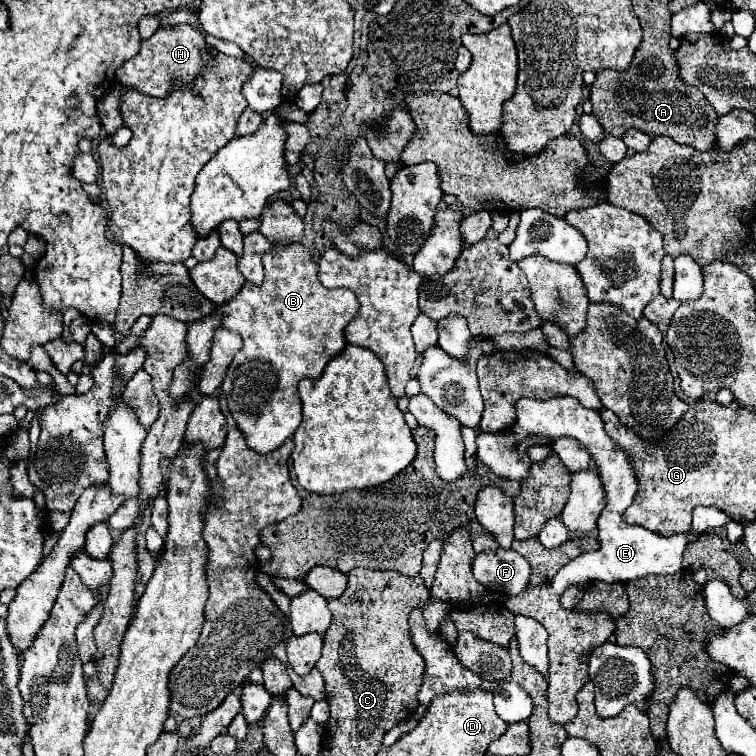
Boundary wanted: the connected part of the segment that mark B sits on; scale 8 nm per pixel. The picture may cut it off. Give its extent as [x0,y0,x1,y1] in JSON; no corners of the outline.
[218,243,360,453]

